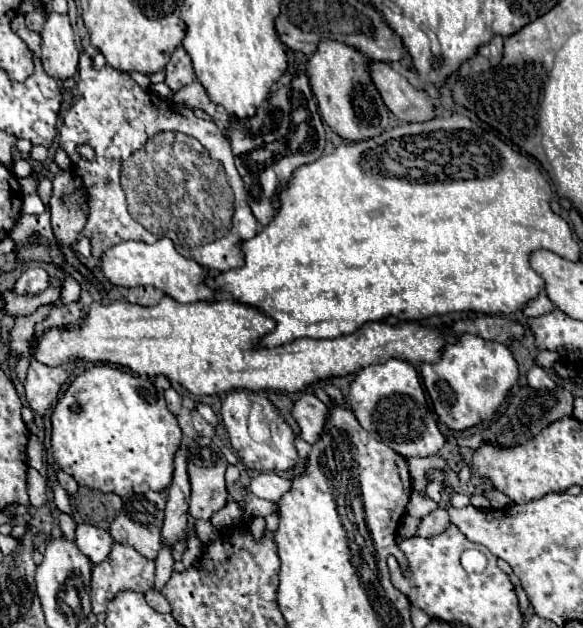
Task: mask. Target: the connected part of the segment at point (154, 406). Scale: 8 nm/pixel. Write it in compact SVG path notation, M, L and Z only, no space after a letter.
M95 365L75 377L67 387L53 409L51 425L53 457L79 485L101 493L115 493L119 497L165 491L171 485L173 461L181 445L181 429L177 425L177 417L167 409L165 399L155 391L149 379L141 379L123 367Z

